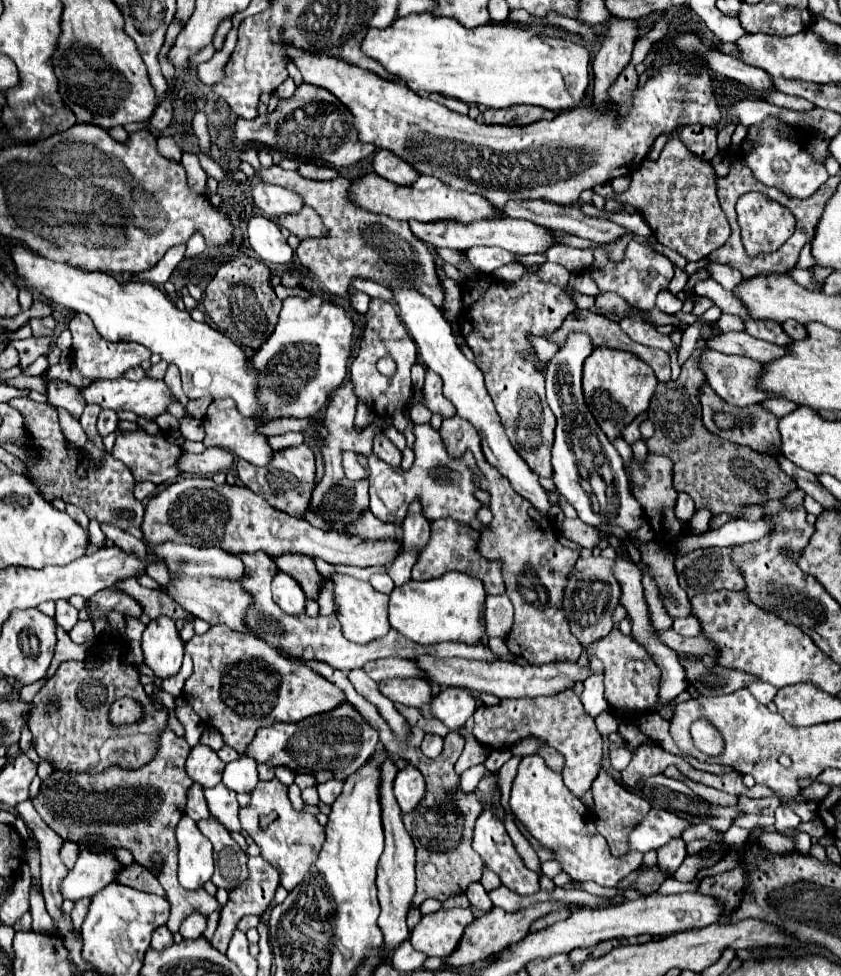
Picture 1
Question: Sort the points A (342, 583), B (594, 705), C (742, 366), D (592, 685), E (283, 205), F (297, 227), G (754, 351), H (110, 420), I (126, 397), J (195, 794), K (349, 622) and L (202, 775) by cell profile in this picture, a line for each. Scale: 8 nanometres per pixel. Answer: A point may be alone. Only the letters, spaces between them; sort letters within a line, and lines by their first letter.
A K
B D
C
E
F
G
H
I
J
L

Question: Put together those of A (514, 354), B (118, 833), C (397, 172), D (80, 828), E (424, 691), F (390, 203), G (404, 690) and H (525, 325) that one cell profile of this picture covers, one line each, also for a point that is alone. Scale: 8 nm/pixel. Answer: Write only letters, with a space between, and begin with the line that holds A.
A H
B D
C
E G
F

